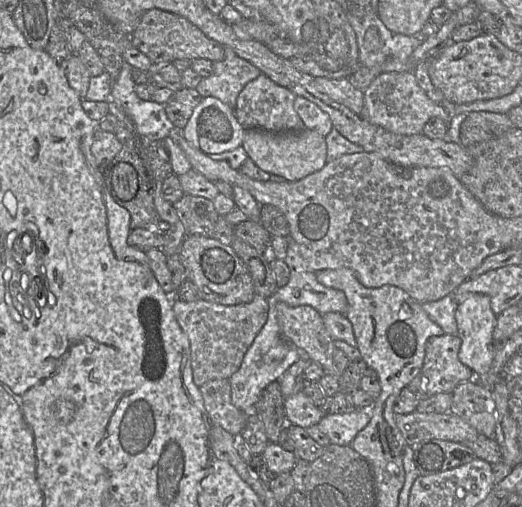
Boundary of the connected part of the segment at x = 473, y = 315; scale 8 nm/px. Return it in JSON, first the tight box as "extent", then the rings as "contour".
{"extent":[455,294,497,376],"contour":[[[474,294],[458,304],[455,313],[461,346],[458,358],[462,364],[469,367],[475,376],[488,373],[495,356],[493,331],[496,326],[497,315],[493,312],[490,298],[484,294]]]}

